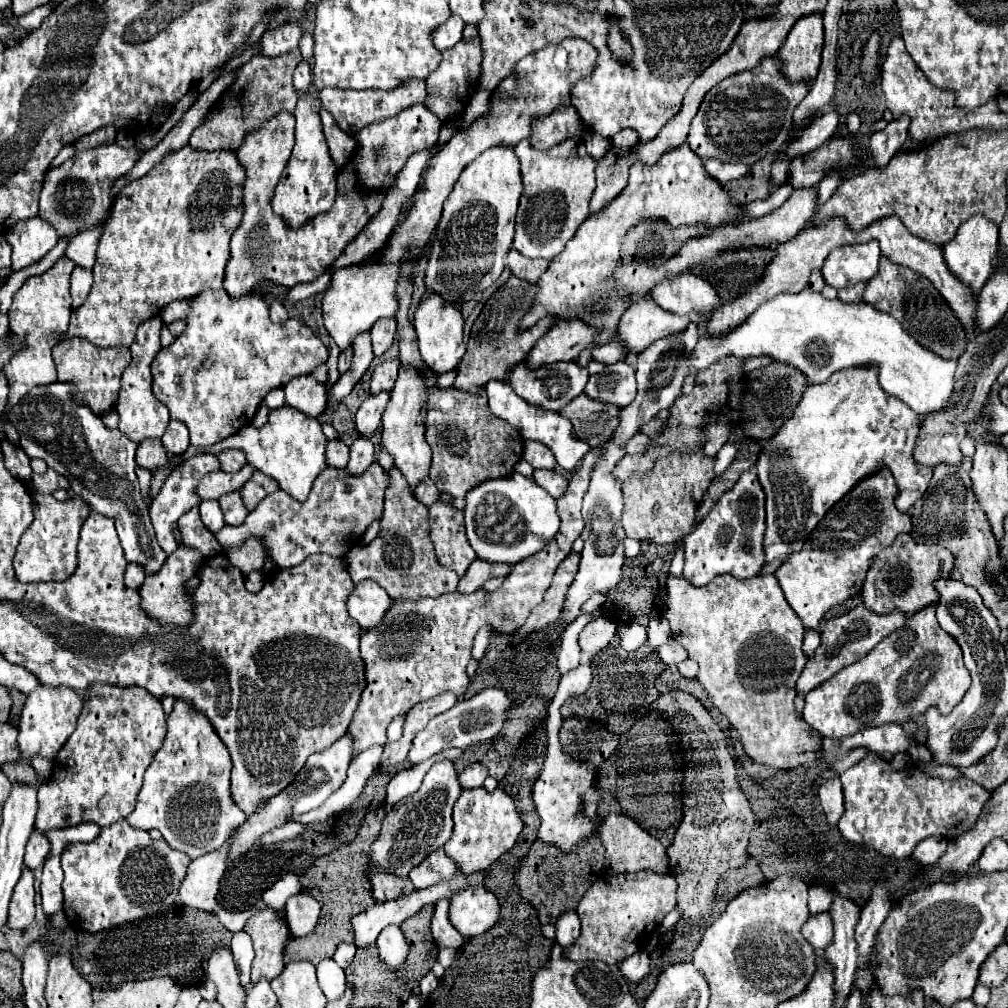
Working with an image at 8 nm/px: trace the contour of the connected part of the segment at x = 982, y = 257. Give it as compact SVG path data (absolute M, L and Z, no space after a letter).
M972 216L964 224L960 224L954 240L944 244L944 260L946 260L948 268L962 282L970 284L974 294L978 294L994 270L992 262L994 262L996 250L998 250L998 224L994 224L992 220L986 220L984 216Z

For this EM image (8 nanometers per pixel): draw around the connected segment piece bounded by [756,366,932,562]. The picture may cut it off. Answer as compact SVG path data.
M874 366L844 368L834 372L828 382L808 384L800 404L794 410L794 416L768 442L762 444L756 464L760 484L766 492L766 562L776 558L786 560L790 554L798 552L816 524L824 518L824 514L836 502L840 502L860 480L876 474L880 468L888 468L896 480L896 508L900 512L910 512L912 504L928 490L932 480L932 468L914 460L914 446L922 420L924 416L916 414L902 400L882 390L878 384L878 370Z

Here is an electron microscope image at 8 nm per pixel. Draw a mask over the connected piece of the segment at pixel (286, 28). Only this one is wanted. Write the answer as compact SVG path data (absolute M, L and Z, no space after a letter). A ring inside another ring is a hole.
M296 22L278 26L276 30L270 30L260 40L260 54L262 56L280 56L294 48L298 48L298 40L302 36L302 28Z

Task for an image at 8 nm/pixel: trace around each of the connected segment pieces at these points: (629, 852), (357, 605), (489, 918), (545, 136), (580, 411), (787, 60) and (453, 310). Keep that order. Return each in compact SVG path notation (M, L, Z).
M616 812L608 814L600 824L600 838L605 848L605 862L602 870L607 876L638 872L638 870L656 870L656 872L668 870L668 856L660 840L650 836L646 830L642 830L634 820L630 820L624 814L616 814Z
M366 580L364 584L356 584L352 596L348 598L348 612L364 630L370 630L382 624L390 604L390 596L384 588L372 580Z
M472 886L456 894L450 908L450 920L462 936L480 936L502 920L496 894L484 886Z
M572 104L558 106L552 114L538 118L530 128L530 144L534 150L550 150L570 138L582 134L582 122Z
M580 394L560 410L560 416L568 418L576 436L594 448L610 440L618 424L618 412L620 408L612 404L600 404L598 400L588 400L584 394Z
M822 14L802 16L790 30L778 56L784 62L784 74L790 80L814 80L822 62L824 24Z
M428 294L420 302L420 306L415 312L413 325L424 364L436 374L444 374L444 372L454 370L466 352L466 346L462 340L464 320L462 320L460 310L452 304L444 304L442 296L430 296Z

